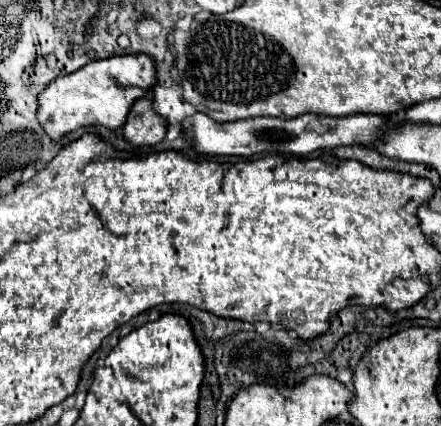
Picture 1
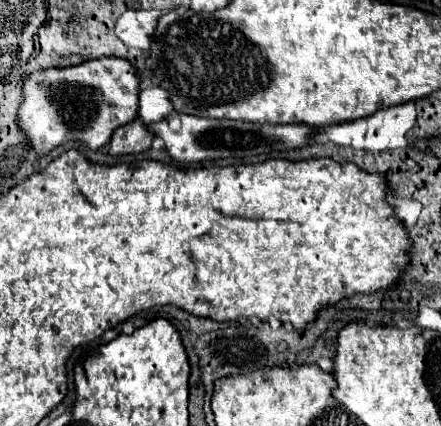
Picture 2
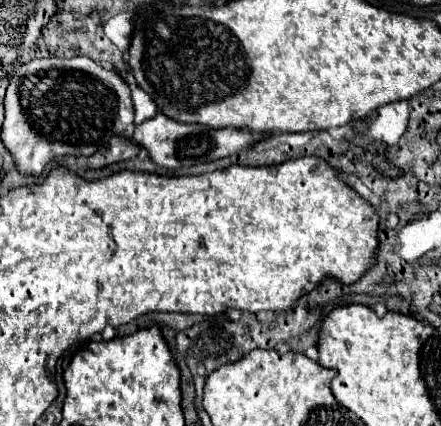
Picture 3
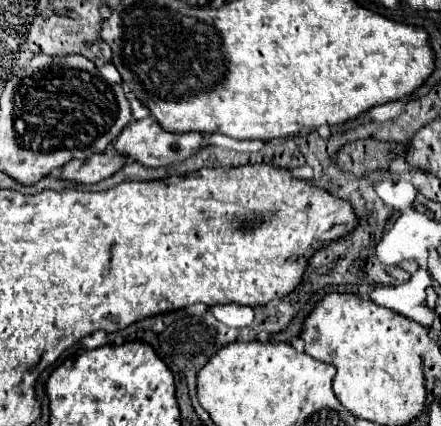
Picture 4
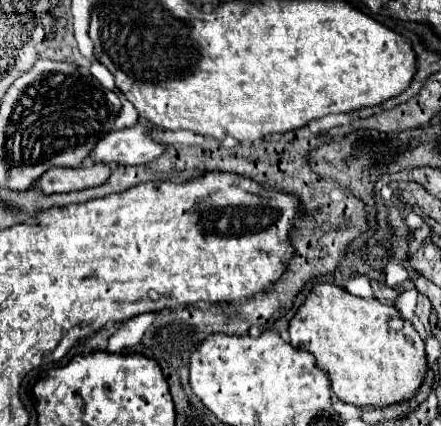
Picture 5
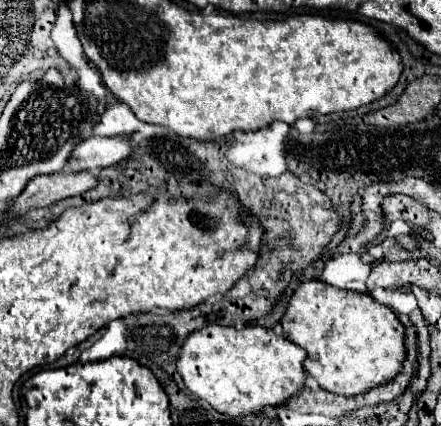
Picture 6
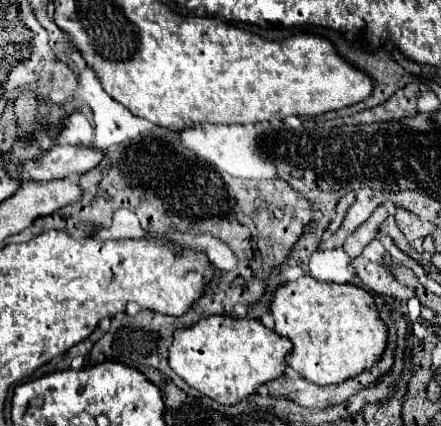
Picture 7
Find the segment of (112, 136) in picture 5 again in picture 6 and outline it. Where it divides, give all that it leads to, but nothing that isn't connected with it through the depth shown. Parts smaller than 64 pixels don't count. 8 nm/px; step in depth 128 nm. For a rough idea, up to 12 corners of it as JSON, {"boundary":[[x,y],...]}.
{"boundary":[[88,138],[68,170],[96,174],[130,156],[128,138]]}

